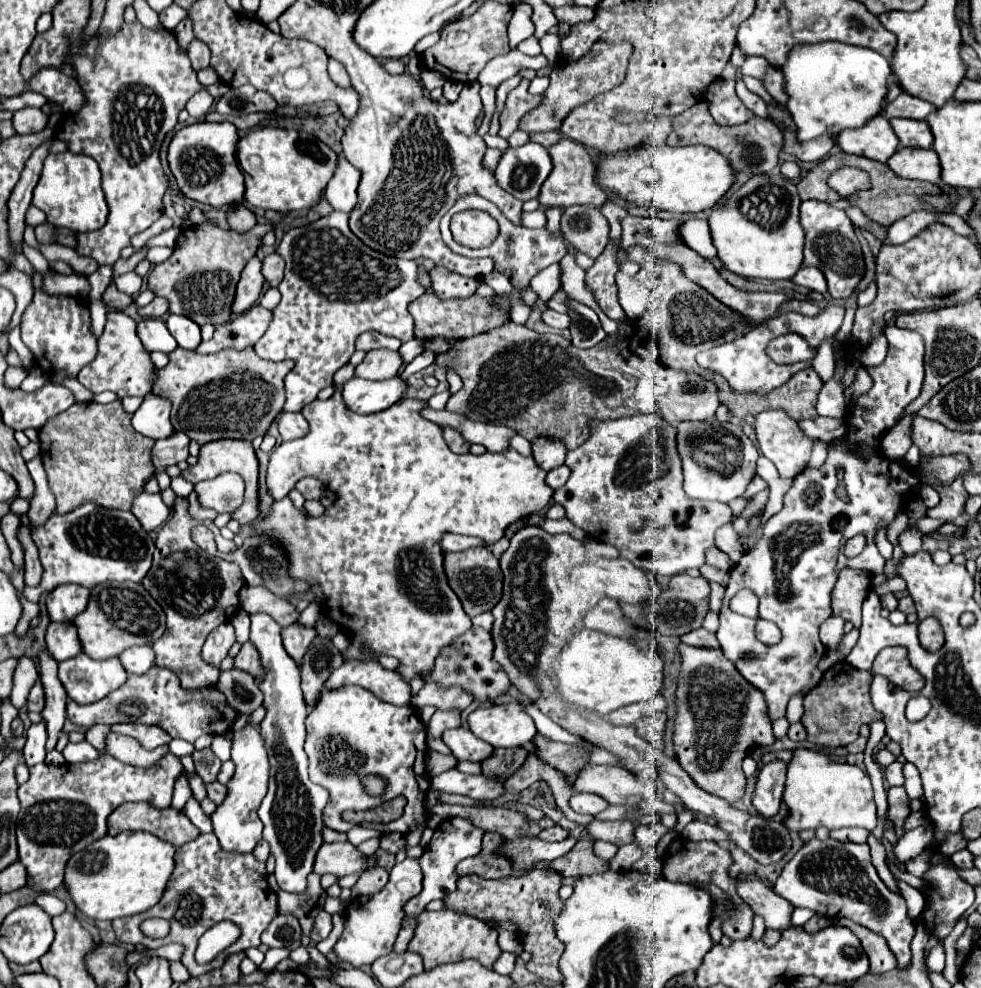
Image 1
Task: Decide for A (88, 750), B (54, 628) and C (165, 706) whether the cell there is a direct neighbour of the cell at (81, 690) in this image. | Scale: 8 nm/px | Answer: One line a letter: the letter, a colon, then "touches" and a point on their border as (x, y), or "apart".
A: apart
B: touches (71, 657)
C: touches (80, 703)

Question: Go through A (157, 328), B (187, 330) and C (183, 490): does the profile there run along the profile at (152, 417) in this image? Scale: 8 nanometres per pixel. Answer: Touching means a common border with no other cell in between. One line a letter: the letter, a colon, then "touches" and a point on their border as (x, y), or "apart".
A: apart
B: apart
C: apart

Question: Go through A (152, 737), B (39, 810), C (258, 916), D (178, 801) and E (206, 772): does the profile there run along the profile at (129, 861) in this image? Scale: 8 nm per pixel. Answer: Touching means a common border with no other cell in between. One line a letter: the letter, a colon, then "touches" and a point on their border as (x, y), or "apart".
A: apart
B: touches (88, 845)
C: touches (159, 898)
D: apart
E: apart

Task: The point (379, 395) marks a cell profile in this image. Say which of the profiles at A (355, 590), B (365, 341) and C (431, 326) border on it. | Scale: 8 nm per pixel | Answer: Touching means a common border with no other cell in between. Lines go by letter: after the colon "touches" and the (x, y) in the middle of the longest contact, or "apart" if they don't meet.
A: touches (365, 414)
B: apart
C: apart

